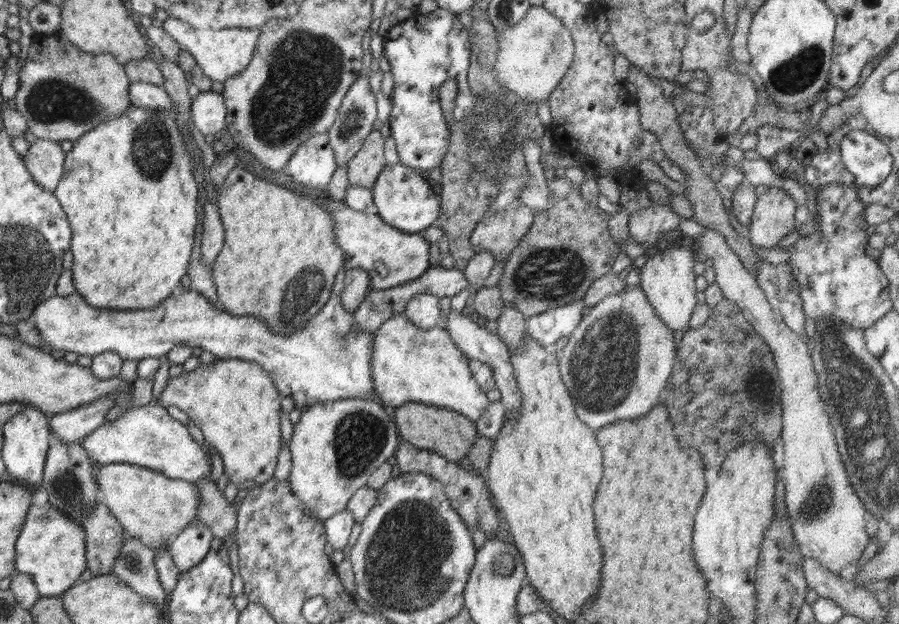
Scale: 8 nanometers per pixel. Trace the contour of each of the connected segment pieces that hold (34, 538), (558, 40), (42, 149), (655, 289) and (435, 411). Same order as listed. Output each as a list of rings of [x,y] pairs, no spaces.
[[[48,503],[29,506],[15,551],[16,573],[30,575],[40,597],[63,596],[87,569],[85,532]]]
[[[531,6],[522,21],[496,32],[499,51],[495,64],[495,74],[514,96],[538,105],[552,94],[559,80],[568,72],[572,64],[575,47],[571,33],[554,15],[542,6]]]
[[[36,139],[30,145],[28,155],[22,159],[32,178],[46,190],[54,192],[60,182],[65,161],[65,152],[59,142]]]
[[[689,242],[680,246],[672,246],[667,250],[660,250],[646,261],[639,269],[640,288],[653,306],[655,313],[666,323],[669,329],[682,330],[689,324],[689,320],[697,305],[695,297],[694,255]]]
[[[407,402],[391,409],[390,412],[397,426],[400,441],[437,453],[448,462],[465,463],[472,444],[476,443],[478,434],[475,423],[454,410]]]

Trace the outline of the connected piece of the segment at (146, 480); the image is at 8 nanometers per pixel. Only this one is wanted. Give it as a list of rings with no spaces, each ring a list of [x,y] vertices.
[[[128,463],[101,465],[93,477],[99,486],[100,501],[109,508],[110,513],[116,518],[122,529],[130,536],[137,538],[145,547],[153,550],[159,548],[167,540],[173,540],[179,532],[182,532],[197,518],[199,490],[193,483],[173,480],[161,473]]]

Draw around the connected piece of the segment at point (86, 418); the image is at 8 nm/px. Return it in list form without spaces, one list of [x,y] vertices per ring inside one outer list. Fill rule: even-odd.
[[[115,394],[99,398],[92,404],[49,416],[49,428],[64,443],[80,443],[96,427],[105,422],[104,415],[115,404]]]

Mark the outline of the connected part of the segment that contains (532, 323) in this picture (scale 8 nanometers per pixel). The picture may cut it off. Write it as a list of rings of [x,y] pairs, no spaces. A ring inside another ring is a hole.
[[[583,301],[566,304],[525,319],[526,333],[544,347],[554,348],[559,338],[570,336],[580,324]]]

